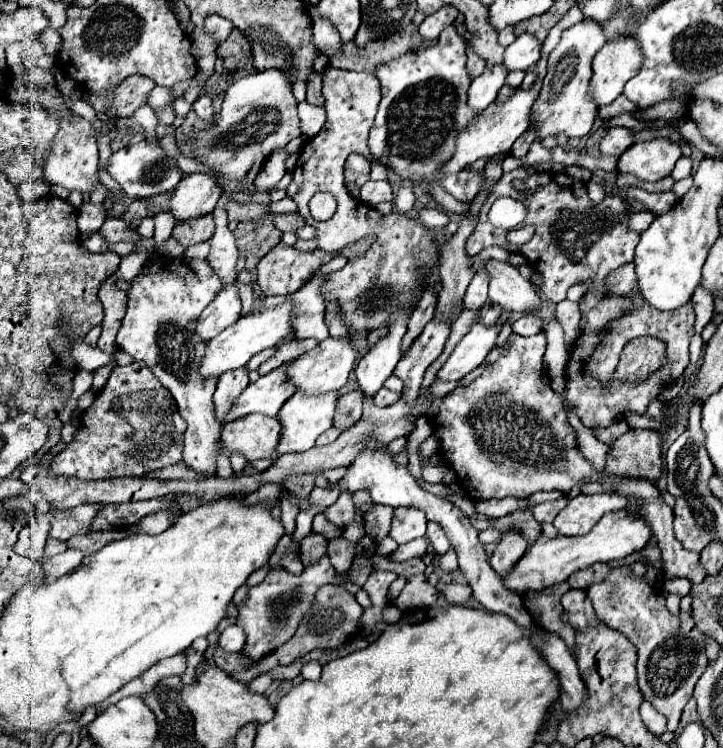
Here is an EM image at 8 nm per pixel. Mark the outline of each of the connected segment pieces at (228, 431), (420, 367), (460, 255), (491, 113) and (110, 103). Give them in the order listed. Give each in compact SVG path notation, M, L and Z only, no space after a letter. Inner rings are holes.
M249 414L241 420L229 422L223 426L223 448L225 454L231 456L239 452L247 462L255 462L259 458L273 458L275 444L279 440L281 426L277 418L263 414Z
M457 314L435 316L425 326L421 336L413 342L407 356L399 360L393 374L399 376L403 381L403 398L405 398L405 402L409 402L409 406L413 406L413 402L417 400L417 394L419 394L423 380L423 372L441 354L443 344L447 340L449 332L451 332L451 324L453 324L455 318L457 318Z
M471 212L463 214L463 220L459 222L457 232L451 236L451 240L441 248L441 284L443 290L439 294L439 304L435 314L447 314L447 312L459 312L461 300L465 296L465 290L475 276L475 270L471 268L471 256L465 252L465 242L473 234L477 226L477 218L471 216Z
M537 78L529 90L517 88L515 94L513 94L513 98L507 98L507 100L501 102L501 104L493 102L493 104L489 104L483 112L479 112L479 116L471 122L471 126L465 128L465 130L461 130L461 132L457 134L455 152L453 152L453 156L451 156L447 162L443 162L441 172L443 172L443 174L457 174L459 170L463 170L465 166L473 164L473 162L479 160L479 158L491 158L491 156L495 156L495 154L509 152L511 146L513 146L513 142L515 142L515 140L527 130L527 126L529 126L529 120L527 120L527 118L529 118L529 108L533 106L533 102L535 102L535 98L537 98L537 94L539 94L539 90L541 90L541 84L543 84L543 82Z
M129 76L113 92L113 98L105 100L99 94L87 94L87 102L97 112L105 112L105 108L113 108L117 112L117 116L131 116L139 106L145 104L153 86L155 86L155 82L145 76ZM123 100L127 100L127 102L123 102Z

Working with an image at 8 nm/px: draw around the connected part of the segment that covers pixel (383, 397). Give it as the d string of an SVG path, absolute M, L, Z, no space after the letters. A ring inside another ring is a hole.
M381 388L377 394L375 394L375 404L377 406L391 406L393 402L397 402L397 398L401 398L401 394L399 392L391 392L391 390L387 390L387 388Z

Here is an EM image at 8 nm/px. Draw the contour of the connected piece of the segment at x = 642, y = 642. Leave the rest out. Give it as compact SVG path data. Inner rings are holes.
M613 568L605 582L593 584L587 590L587 596L591 598L597 616L635 644L641 694L667 718L667 730L675 732L681 712L707 666L705 634L695 628L691 614L681 612L679 616L673 616L659 596L659 588L641 582L629 568Z

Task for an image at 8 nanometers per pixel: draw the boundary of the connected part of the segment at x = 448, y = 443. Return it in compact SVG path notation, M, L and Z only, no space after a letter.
M511 334L507 340L507 350L493 362L485 372L475 378L469 386L459 386L443 398L441 410L437 414L437 436L441 440L441 450L453 456L453 468L457 472L457 482L473 494L473 500L489 498L529 498L543 490L569 490L579 480L599 480L601 474L591 468L583 458L581 450L575 446L575 430L567 422L561 396L551 388L549 376L543 368L545 354L545 334L523 338Z

